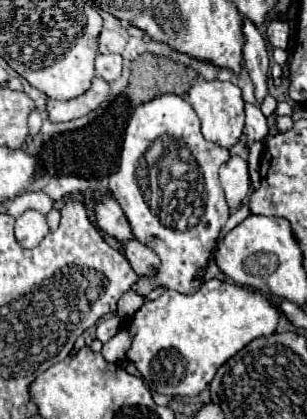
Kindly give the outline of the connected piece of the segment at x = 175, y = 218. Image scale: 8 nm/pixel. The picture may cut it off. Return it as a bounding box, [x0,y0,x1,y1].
[110,94,230,294]

